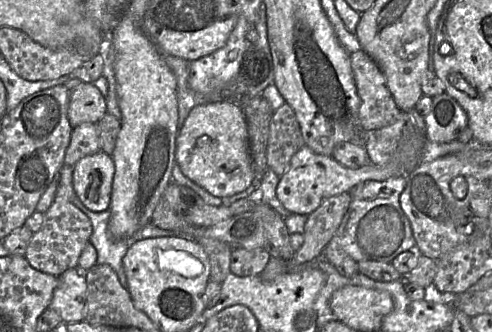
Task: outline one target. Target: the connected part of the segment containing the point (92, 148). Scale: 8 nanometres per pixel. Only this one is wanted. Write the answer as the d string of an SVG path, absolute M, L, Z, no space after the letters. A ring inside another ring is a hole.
M90 122L82 123L72 129L64 164L73 167L81 158L99 151L101 146L97 125Z

